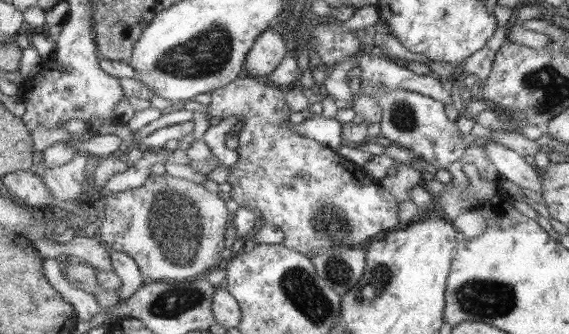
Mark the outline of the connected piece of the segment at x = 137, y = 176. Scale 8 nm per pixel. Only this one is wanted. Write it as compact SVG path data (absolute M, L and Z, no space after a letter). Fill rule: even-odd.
M169 149L147 150L144 156L134 161L126 172L115 174L107 182L102 194L112 194L134 190L144 186L151 177L154 164L164 164Z

